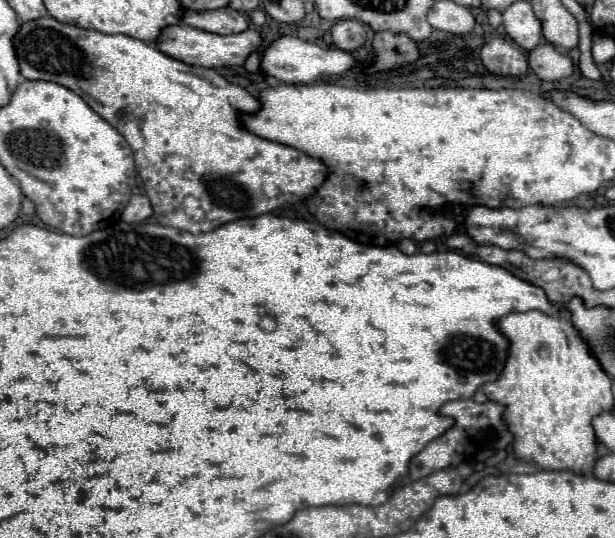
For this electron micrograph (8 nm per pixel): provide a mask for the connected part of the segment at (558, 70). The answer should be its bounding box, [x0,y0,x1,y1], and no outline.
[529,44,575,82]

